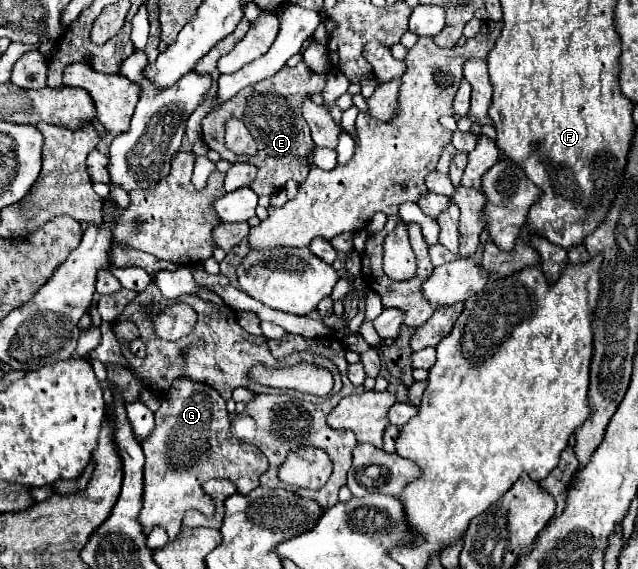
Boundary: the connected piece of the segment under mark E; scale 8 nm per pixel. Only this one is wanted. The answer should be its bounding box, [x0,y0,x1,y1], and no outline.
[203,62,325,194]

